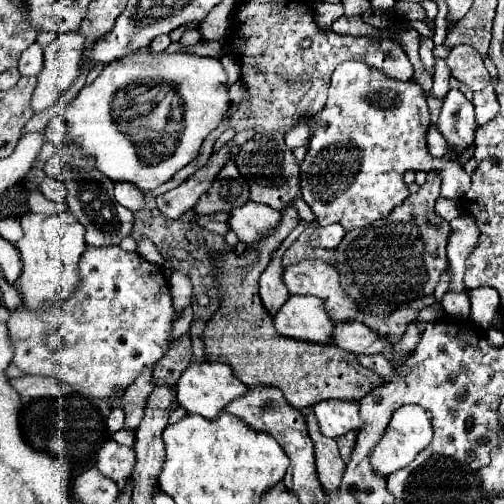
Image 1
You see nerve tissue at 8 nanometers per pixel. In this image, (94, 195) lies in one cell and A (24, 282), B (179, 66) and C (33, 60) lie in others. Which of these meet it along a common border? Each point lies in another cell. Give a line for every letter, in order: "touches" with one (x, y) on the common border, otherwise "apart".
A: touches (80, 223)
B: touches (93, 161)
C: apart

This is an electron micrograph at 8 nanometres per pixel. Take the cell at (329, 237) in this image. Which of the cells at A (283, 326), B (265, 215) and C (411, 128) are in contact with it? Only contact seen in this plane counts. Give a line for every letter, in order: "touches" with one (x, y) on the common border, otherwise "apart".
A: apart
B: apart
C: touches (335, 223)

